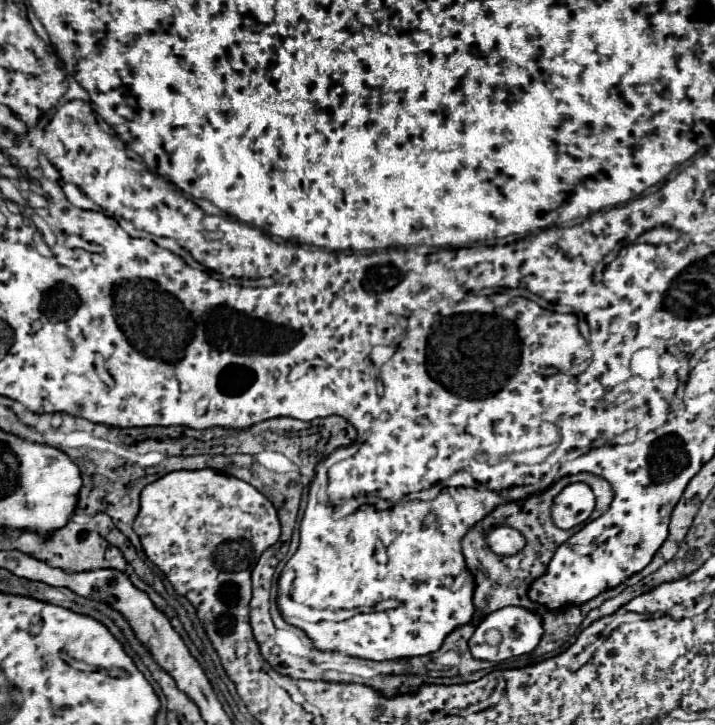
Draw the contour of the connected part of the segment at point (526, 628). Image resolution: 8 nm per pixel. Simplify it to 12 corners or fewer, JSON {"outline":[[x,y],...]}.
{"outline":[[535,610],[489,614],[469,640],[477,660],[529,654],[543,636]]}

